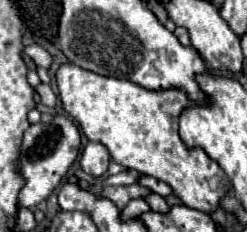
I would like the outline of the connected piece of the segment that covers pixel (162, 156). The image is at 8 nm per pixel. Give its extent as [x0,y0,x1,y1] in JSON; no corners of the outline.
[57,65,231,213]

